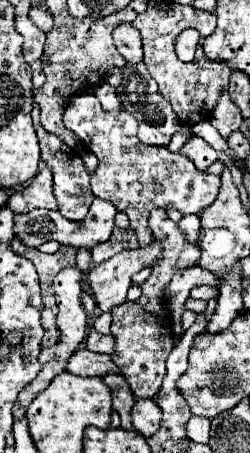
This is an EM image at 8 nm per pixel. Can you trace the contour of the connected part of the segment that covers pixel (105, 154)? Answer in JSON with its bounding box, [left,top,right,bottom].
[64,93,218,247]

